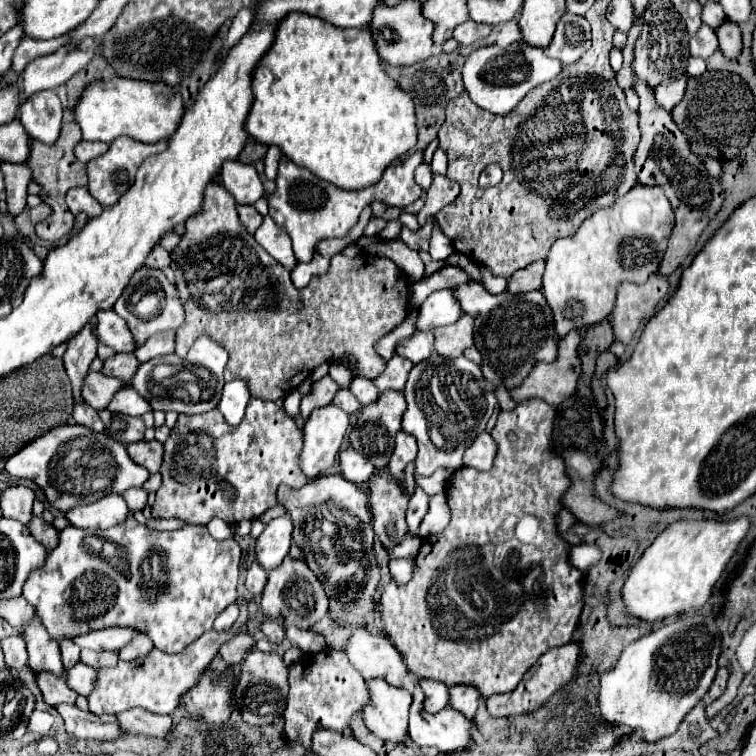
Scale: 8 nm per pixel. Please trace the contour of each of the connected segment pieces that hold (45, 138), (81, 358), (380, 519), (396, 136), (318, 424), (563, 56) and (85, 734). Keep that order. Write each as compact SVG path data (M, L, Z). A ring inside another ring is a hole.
M33 93L19 107L19 119L31 139L45 145L53 145L59 139L63 119L63 109L57 93Z
M87 325L83 331L79 331L69 343L67 343L67 351L63 355L63 363L65 363L65 371L71 379L71 387L73 387L73 397L75 403L85 403L85 399L81 397L81 389L85 383L85 375L89 373L91 361L97 357L97 341L91 335L91 325Z
M387 471L373 477L369 481L369 489L369 505L375 521L373 529L385 549L391 553L393 547L399 545L407 535L405 513L409 497L401 491L397 479L391 481L391 477L387 477Z
M305 13L285 15L275 27L273 45L251 77L253 105L245 119L247 135L263 145L277 145L285 157L333 185L343 189L371 187L387 165L413 149L417 141L415 105L383 71L381 57L375 53L375 41L365 27L341 29Z
M335 405L315 409L305 423L305 441L299 453L303 475L315 479L333 467L343 437L349 427L349 415Z
M565 13L553 35L553 41L545 49L549 57L561 61L561 65L571 65L591 47L591 27L585 17Z
M59 705L57 711L63 717L69 735L77 739L117 741L123 735L123 729L117 717L99 717L89 711L81 711L75 705Z

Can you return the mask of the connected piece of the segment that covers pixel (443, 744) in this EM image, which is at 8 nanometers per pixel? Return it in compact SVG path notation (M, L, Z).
M415 687L412 693L411 713L409 713L409 737L419 747L435 747L441 753L465 751L473 739L475 723L465 719L463 713L455 709L445 709L443 713L431 715L423 709L423 689Z

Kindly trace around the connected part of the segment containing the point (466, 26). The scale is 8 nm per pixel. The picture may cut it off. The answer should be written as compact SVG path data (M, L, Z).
M465 21L465 23L461 23L461 25L455 29L453 37L455 37L461 45L471 45L471 43L475 43L475 41L487 37L489 33L491 33L491 27L489 27L489 25L485 25L485 23L475 23L475 21Z

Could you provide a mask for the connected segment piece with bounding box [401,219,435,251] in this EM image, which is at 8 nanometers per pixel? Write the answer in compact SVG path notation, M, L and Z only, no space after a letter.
M427 219L427 223L425 223L417 233L409 231L407 227L403 227L403 229L401 229L401 241L403 241L407 247L415 249L415 251L429 251L429 241L431 241L433 225L435 225L435 221L433 221L433 219Z

